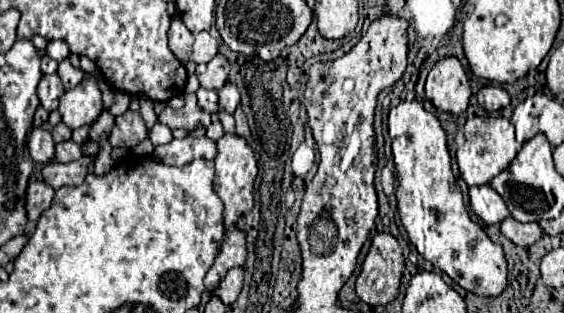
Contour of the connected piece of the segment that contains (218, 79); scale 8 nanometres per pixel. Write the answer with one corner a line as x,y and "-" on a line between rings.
216,54
210,62
206,64
198,64
196,68
196,76
200,80
202,88
212,88
218,90
226,84
228,80
228,60
222,54

